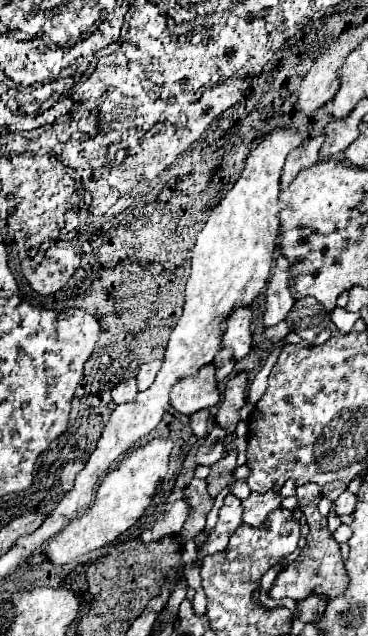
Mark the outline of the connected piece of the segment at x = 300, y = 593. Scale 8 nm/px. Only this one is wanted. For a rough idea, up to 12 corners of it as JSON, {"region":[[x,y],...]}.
{"region":[[314,483],[296,497],[310,525],[300,557],[276,577],[272,599],[342,595],[340,545],[318,511]]}

